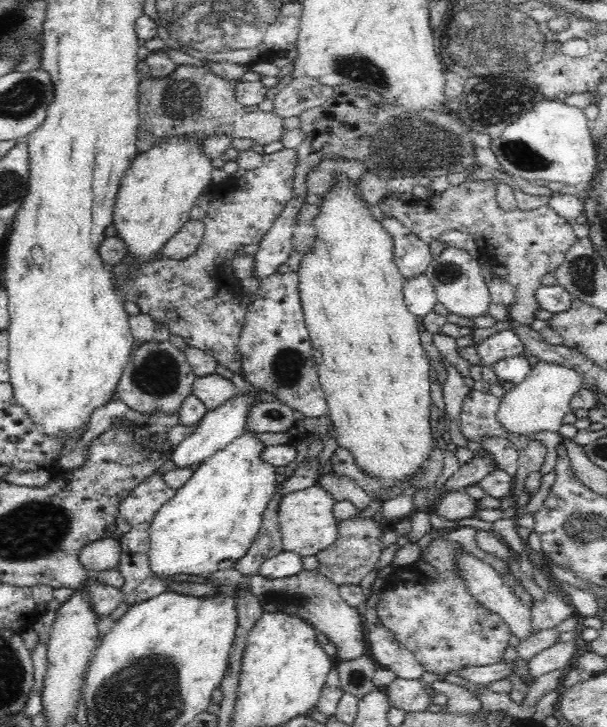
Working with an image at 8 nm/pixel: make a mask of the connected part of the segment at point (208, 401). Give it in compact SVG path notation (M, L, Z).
M217 373L196 377L192 393L206 406L207 411L216 409L229 398L236 396L234 383Z

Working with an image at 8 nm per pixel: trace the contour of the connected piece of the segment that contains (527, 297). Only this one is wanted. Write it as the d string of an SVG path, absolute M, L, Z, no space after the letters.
M466 179L459 185L450 184L444 192L436 192L425 200L405 202L388 198L378 203L383 216L398 220L412 235L428 245L448 230L470 234L476 240L476 246L483 257L488 258L492 265L502 264L504 268L508 268L507 281L514 287L516 298L514 304L508 305L508 312L516 322L530 325L536 320L536 310L541 309L534 290L541 285L541 278L545 274L554 273L564 264L566 253L579 238L567 219L562 218L550 206L540 206L530 211L504 211L499 208L496 196L495 179Z

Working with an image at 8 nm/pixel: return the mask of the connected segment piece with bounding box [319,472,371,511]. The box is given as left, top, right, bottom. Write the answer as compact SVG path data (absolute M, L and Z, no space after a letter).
M333 472L324 474L319 480L319 486L326 489L336 501L350 500L360 511L369 505L371 499L352 478L337 476Z

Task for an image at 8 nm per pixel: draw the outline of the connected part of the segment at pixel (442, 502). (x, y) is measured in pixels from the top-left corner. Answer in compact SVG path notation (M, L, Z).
M460 489L444 494L430 510L449 520L459 520L473 517L475 512L479 510L478 502L479 500L475 500L465 490Z

